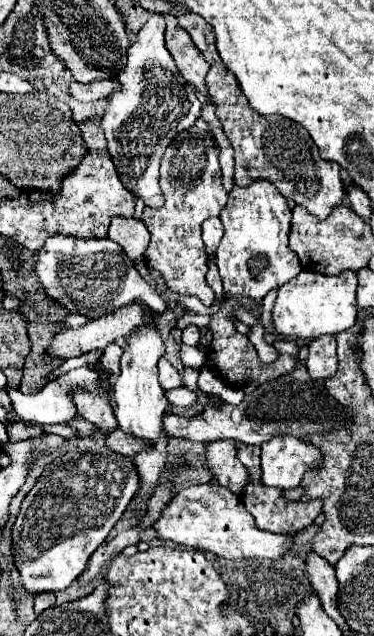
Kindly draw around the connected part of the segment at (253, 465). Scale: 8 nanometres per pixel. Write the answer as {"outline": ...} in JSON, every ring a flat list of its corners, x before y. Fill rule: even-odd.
{"outline":[[236,443,238,447,238,459,244,463,244,467,250,473,250,481,246,485,246,491,242,495,242,503,244,507,254,515,256,525,264,531,270,533,298,533,300,529,308,527,310,523,314,523,314,519,322,513,322,501,310,501,310,503,302,503,302,501,286,501,282,497,280,489,274,487,266,487,260,481,260,447,252,447,252,445,242,445]]}

